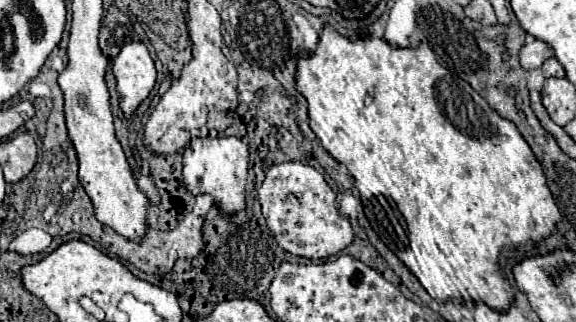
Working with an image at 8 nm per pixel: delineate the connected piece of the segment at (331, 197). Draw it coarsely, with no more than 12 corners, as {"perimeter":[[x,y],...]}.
{"perimeter":[[309,164],[271,166],[259,202],[277,244],[327,258],[353,242]]}

